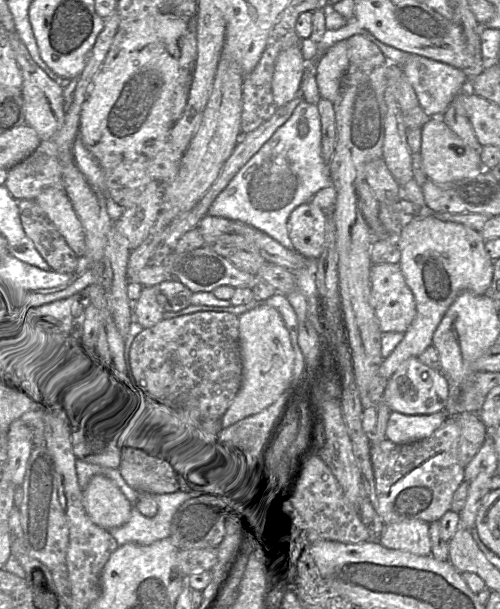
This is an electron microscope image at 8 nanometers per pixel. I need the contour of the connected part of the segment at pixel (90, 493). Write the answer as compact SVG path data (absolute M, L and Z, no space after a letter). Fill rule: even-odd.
M106 474L94 475L83 490L84 506L91 520L105 529L124 525L132 504L118 484Z

